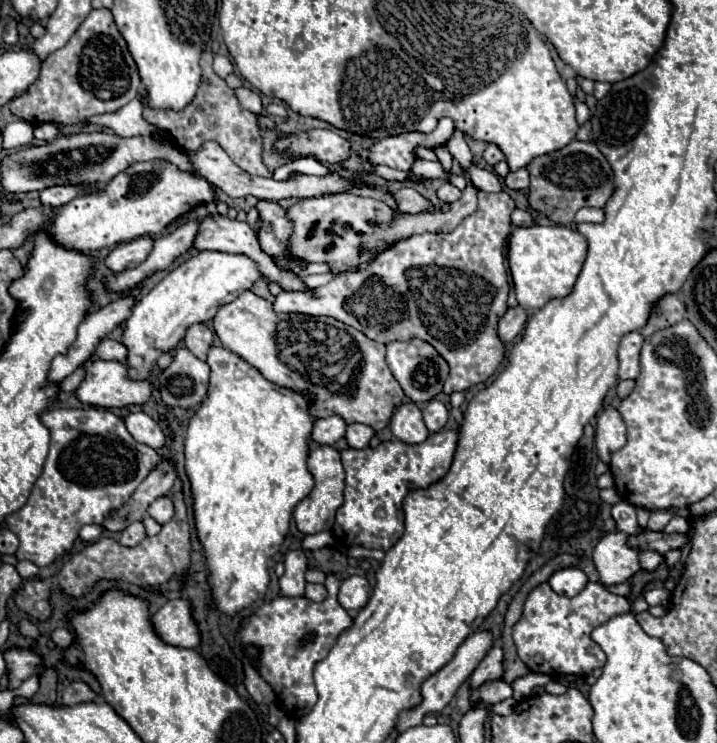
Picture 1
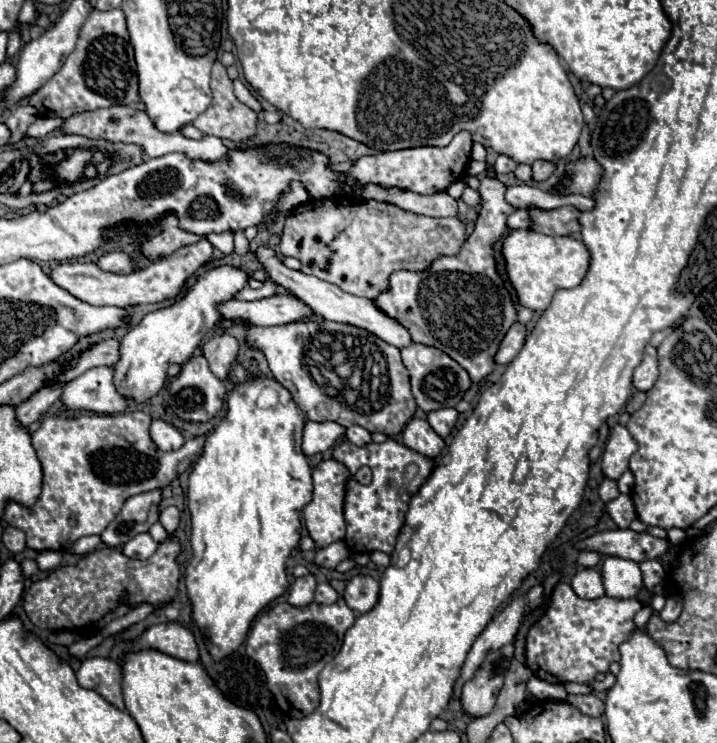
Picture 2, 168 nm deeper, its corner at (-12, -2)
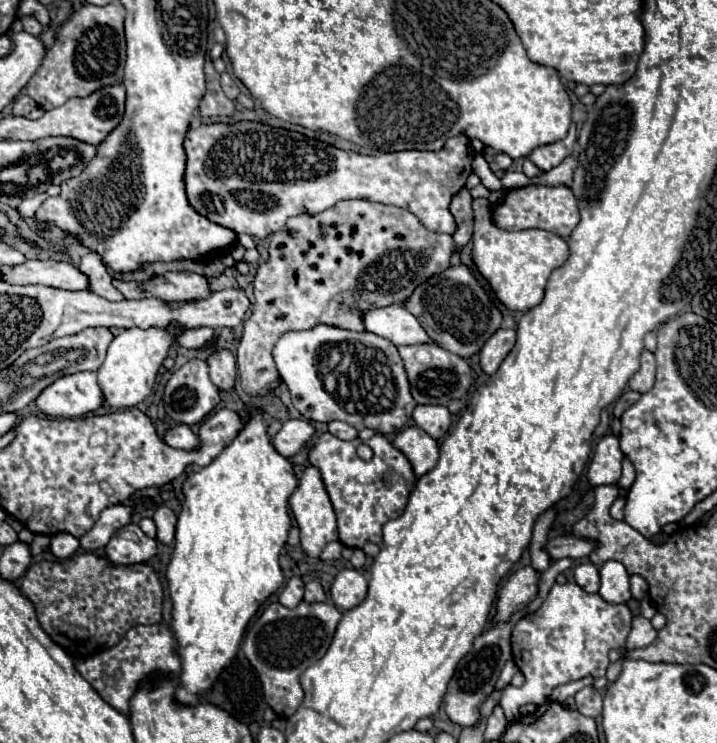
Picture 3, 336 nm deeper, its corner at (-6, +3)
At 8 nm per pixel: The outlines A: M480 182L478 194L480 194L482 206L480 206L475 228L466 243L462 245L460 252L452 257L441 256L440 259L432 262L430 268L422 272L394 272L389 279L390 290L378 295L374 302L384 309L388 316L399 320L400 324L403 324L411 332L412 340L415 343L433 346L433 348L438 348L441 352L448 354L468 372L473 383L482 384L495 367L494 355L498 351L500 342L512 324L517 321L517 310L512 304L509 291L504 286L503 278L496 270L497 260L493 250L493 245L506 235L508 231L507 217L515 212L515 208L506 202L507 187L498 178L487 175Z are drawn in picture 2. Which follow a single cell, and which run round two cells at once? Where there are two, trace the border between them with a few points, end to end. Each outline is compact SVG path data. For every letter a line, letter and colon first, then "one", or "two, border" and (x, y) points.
A: one

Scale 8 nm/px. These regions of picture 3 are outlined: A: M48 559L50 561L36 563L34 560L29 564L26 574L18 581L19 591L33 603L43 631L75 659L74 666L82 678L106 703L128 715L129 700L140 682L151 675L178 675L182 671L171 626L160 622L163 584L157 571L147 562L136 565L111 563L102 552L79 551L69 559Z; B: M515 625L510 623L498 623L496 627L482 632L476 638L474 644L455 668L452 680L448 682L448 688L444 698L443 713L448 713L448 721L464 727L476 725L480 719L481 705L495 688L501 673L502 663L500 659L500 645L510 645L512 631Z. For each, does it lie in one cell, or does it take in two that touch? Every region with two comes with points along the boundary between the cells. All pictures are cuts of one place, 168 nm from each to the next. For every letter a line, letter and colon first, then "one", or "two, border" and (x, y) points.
A: two, border (159, 622), (133, 626), (116, 644), (75, 659)
B: one

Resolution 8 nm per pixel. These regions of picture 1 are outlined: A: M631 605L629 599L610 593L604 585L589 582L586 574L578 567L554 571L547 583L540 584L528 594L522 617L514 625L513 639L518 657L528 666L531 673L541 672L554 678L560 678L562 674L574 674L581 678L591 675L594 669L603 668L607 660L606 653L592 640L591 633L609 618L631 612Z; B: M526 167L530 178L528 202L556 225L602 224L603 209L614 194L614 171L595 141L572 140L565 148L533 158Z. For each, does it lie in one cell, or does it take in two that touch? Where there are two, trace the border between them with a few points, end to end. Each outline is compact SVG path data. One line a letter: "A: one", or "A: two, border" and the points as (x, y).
A: two, border (588, 581), (580, 591), (571, 597), (557, 593), (546, 583)
B: two, border (602, 209), (591, 206), (583, 207), (575, 215), (574, 224)

